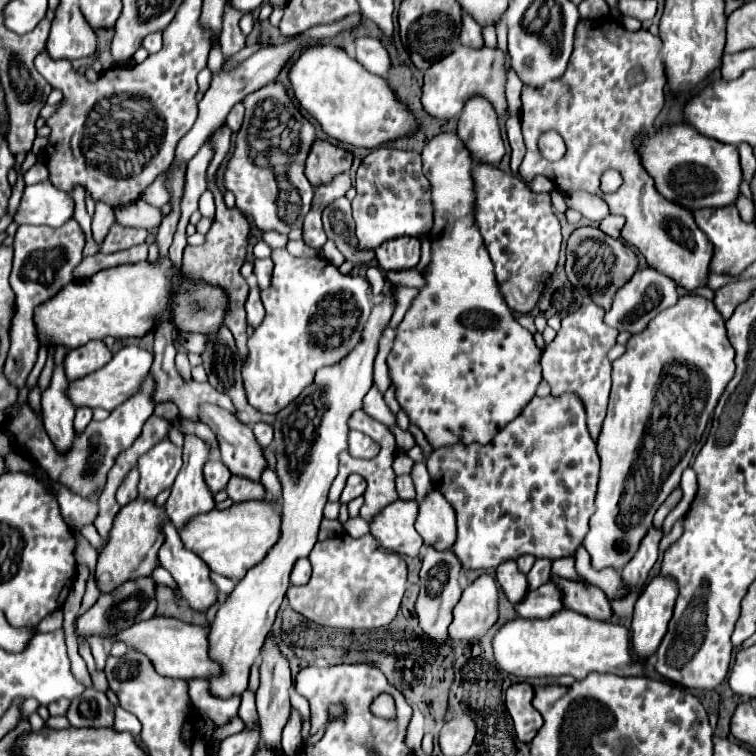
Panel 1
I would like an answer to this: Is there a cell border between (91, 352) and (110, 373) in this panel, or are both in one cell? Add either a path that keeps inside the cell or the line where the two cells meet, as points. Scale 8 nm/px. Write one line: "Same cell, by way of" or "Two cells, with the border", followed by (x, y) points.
Two cells, with the border (70, 381), (87, 376), (87, 374), (108, 364), (109, 360), (113, 357), (113, 352)

